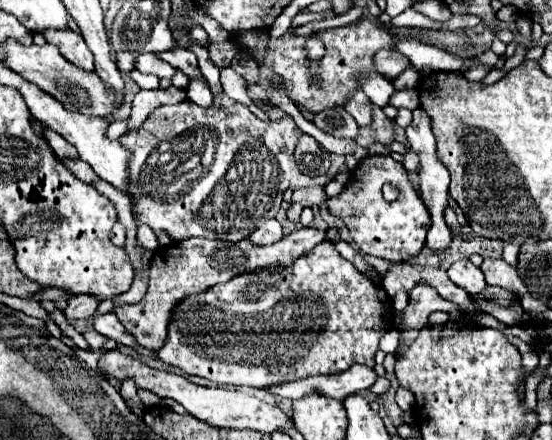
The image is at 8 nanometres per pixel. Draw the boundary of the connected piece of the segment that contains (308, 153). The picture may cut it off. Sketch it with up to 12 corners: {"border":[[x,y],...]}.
{"border":[[300,133],[294,159],[310,177],[326,175],[330,153]]}

